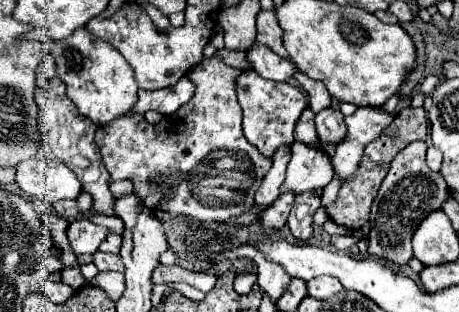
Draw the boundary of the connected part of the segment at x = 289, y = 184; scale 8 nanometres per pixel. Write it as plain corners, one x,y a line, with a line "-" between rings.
294,142
292,144
292,160
288,164
288,174
282,186
282,192
294,190
296,194
306,190
324,188
332,182
334,170
330,164
330,156
314,146

